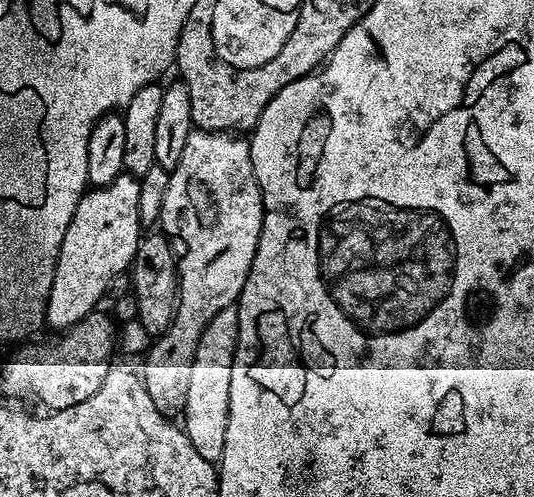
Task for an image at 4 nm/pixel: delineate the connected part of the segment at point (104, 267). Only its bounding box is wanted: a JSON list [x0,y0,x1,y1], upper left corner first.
[45,175,141,331]

